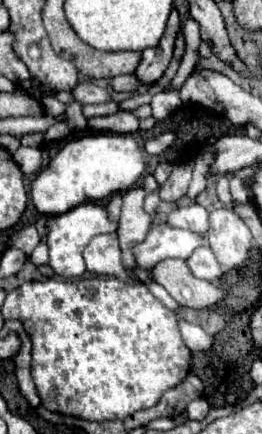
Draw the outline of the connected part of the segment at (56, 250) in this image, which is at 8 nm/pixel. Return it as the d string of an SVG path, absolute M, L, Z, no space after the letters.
M86 201L62 215L48 217L46 227L48 227L46 243L48 243L48 253L50 253L50 267L54 269L54 273L70 279L70 277L82 277L86 273L82 251L90 243L90 239L94 235L102 235L102 233L116 233L118 221L110 219L106 205Z

